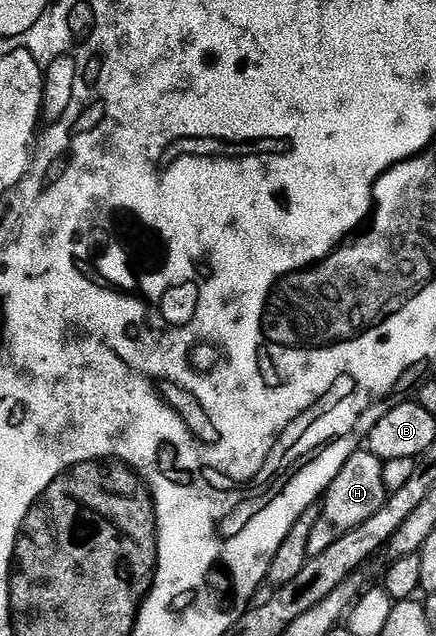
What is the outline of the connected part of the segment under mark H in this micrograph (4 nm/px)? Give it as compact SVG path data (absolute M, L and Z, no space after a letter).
M361 447L341 467L337 479L333 479L331 486L321 498L319 518L313 523L313 531L309 535L308 558L321 555L330 545L337 543L341 535L349 535L353 527L365 523L365 519L373 519L377 511L387 502L388 491L383 482L383 462L377 455L373 455L366 448Z

